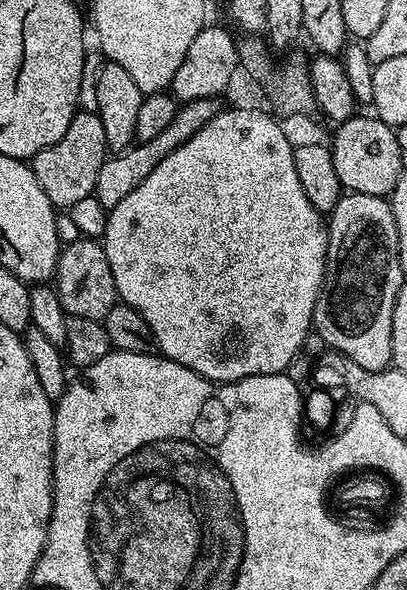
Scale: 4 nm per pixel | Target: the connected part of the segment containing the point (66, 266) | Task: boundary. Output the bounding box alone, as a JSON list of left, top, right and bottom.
[54,237,118,322]

